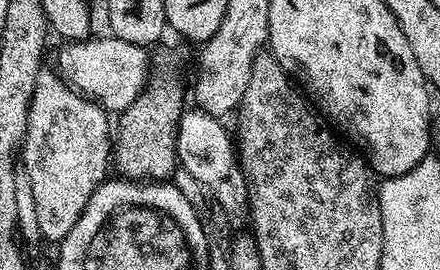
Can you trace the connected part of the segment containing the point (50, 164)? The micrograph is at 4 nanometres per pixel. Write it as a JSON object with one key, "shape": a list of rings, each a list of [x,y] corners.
{"shape":[[[42,69],[37,74],[37,84],[29,102],[25,142],[19,159],[25,162],[24,178],[29,180],[31,193],[35,197],[35,221],[41,230],[41,239],[60,241],[75,229],[75,221],[85,211],[91,193],[104,183],[111,167],[111,119],[105,108],[86,99],[73,90],[56,70]]]}

